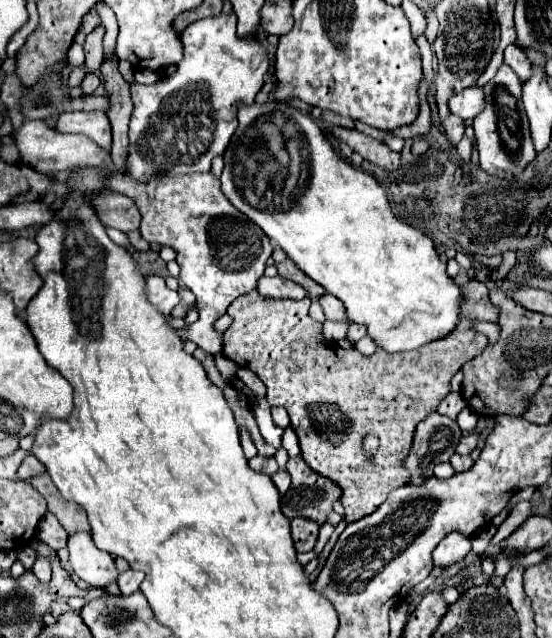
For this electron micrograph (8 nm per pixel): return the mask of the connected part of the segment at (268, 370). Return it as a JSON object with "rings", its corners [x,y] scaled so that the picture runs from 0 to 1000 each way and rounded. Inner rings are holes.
{"rings":[[[850,437],[850,440],[835,450],[835,491],[832,491],[832,506],[828,506],[828,513],[824,513],[810,528],[799,528],[799,531],[792,531],[792,534],[781,534],[781,538],[774,538],[774,541],[763,541],[759,547],[748,547],[748,550],[701,553],[701,550],[694,550],[694,547],[683,547],[676,556],[665,560],[665,556],[654,556],[647,544],[636,544],[632,550],[625,550],[625,547],[614,547],[607,538],[589,534],[585,525],[582,525],[582,506],[567,503],[567,500],[560,497],[560,491],[556,491],[556,487],[560,487],[560,478],[563,478],[563,469],[560,469],[560,466],[553,466],[553,469],[545,469],[545,472],[527,472],[527,469],[484,472],[484,469],[473,469],[462,456],[444,459],[440,466],[426,469],[426,472],[415,478],[415,484],[411,484],[411,494],[422,497],[422,506],[418,506],[415,516],[404,522],[404,556],[415,560],[415,563],[418,563],[422,569],[429,569],[433,575],[455,578],[455,582],[480,600],[480,607],[487,610],[487,635],[495,635],[495,638],[516,638],[516,641],[520,641],[520,647],[524,647],[524,654],[527,654],[527,669],[534,672],[534,679],[538,679],[538,685],[542,685],[545,716],[553,719],[553,726],[556,726],[567,738],[574,738],[578,745],[596,748],[596,751],[603,751],[611,760],[618,760],[618,766],[621,766],[618,788],[621,788],[621,795],[625,795],[625,817],[629,817],[629,820],[639,820],[639,817],[647,817],[647,813],[654,813],[654,810],[676,804],[676,801],[701,782],[705,770],[712,770],[716,763],[726,763],[726,760],[737,757],[737,738],[730,735],[730,716],[734,716],[734,713],[741,710],[741,704],[745,704],[752,666],[755,666],[759,660],[766,660],[766,654],[774,654],[777,647],[784,647],[784,644],[792,641],[792,635],[799,632],[799,625],[817,613],[813,597],[817,597],[817,591],[835,578],[835,572],[839,572],[842,566],[850,566],[853,560],[868,556],[868,553],[882,544],[882,528],[879,528],[875,522],[868,522],[868,519],[857,516],[857,503],[900,503],[900,484],[897,484],[897,481],[889,478],[889,472],[886,472],[886,456],[882,456],[879,444],[871,444],[871,440],[864,440],[864,437]],[[661,679],[679,679],[679,682],[687,685],[687,707],[683,707],[676,716],[661,716],[661,710],[654,707],[654,688],[658,688]]]}

